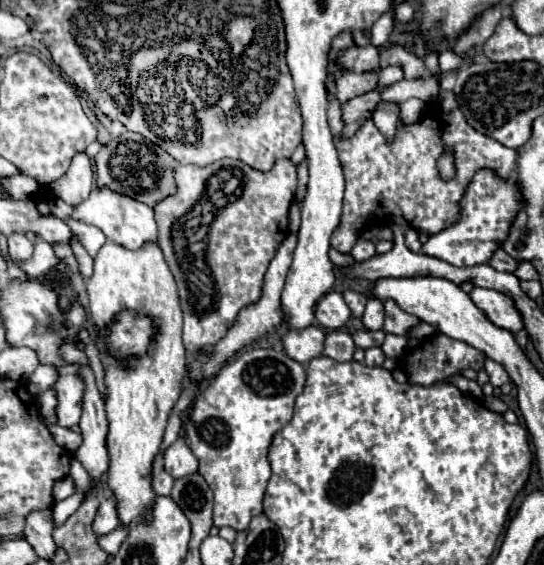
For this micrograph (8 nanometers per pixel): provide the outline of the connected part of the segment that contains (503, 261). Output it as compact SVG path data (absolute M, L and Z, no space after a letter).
M498 249L492 259L490 259L490 265L498 271L508 271L508 273L514 273L518 269L518 261L514 257L510 257L504 249Z

